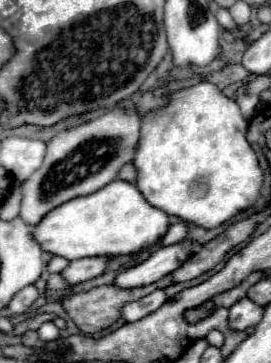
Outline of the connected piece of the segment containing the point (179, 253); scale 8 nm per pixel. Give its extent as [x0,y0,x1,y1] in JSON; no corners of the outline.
[114,239,194,289]

